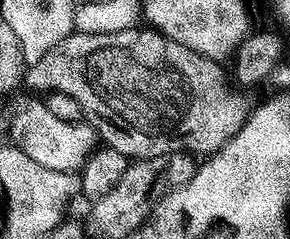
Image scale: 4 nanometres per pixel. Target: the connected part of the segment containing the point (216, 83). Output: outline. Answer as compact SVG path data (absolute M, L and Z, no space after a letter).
M133 27L122 31L114 31L113 34L86 34L75 31L69 34L66 39L62 39L47 56L33 65L27 66L27 84L32 84L36 89L44 89L43 91L59 91L66 95L71 95L78 103L78 107L82 107L84 112L83 120L90 123L92 128L96 130L99 140L107 148L118 151L122 156L129 159L143 159L145 157L169 158L173 155L184 155L187 153L192 155L197 155L196 153L211 155L218 152L239 131L246 116L243 99L238 94L231 93L228 90L229 78L226 76L225 66L221 62L211 61L209 57L204 57L200 53L190 51L190 47L182 47L182 43L170 39L155 27L147 27L148 29L140 28Z

